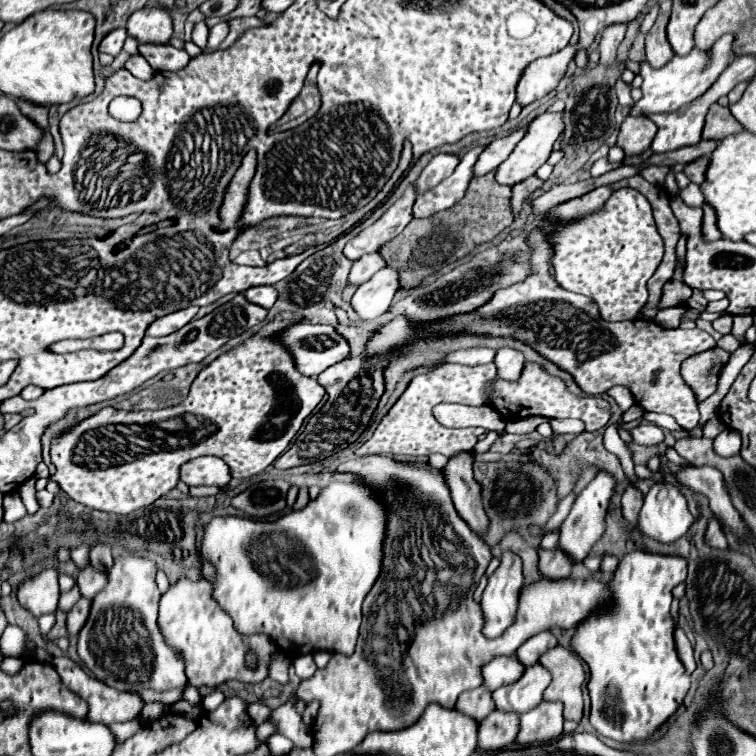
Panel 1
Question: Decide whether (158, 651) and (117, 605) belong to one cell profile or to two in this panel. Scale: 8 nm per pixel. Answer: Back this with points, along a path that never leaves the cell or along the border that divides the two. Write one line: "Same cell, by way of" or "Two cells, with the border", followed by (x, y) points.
Same cell, by way of (146, 610)

